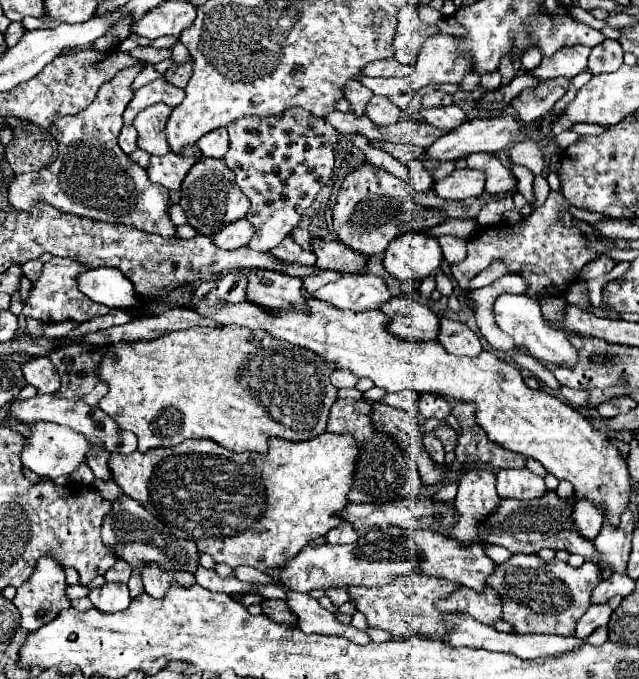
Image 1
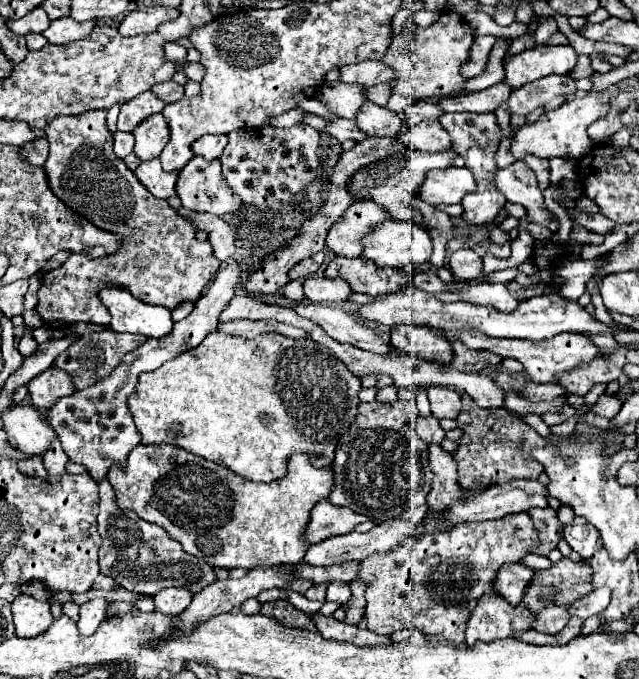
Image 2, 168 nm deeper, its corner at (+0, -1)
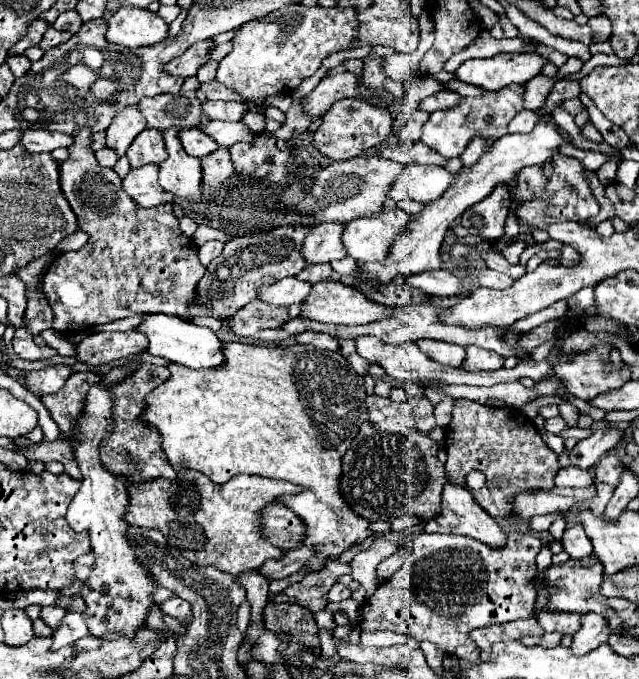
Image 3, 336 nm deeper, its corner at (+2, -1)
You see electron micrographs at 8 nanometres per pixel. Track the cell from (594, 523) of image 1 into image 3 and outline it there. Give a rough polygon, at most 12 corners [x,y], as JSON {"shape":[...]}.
{"shape":[[581,524],[565,530],[561,544],[571,558],[593,552]]}

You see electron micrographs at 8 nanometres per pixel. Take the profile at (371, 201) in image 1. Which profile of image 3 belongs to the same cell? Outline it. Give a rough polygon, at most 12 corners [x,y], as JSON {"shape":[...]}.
{"shape":[[319,224],[303,240],[305,264],[345,258],[343,224]]}

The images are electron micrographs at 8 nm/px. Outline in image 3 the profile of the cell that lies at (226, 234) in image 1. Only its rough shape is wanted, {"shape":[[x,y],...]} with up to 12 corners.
{"shape":[[223,242],[199,248],[199,260],[207,266],[221,254]]}

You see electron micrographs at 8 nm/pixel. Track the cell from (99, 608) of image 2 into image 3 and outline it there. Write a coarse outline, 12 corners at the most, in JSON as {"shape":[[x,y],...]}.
{"shape":[[65,614],[51,634],[51,650],[87,636],[81,614]]}

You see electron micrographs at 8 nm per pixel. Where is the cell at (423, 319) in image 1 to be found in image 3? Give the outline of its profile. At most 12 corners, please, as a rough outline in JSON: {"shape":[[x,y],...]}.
{"shape":[[421,339],[418,346],[443,366],[461,368],[463,346]]}

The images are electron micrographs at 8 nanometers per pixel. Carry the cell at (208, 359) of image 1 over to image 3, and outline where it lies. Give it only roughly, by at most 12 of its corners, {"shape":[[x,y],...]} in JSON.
{"shape":[[315,346],[171,364],[145,422],[175,472],[303,488],[319,572],[373,538],[341,494],[363,376]]}

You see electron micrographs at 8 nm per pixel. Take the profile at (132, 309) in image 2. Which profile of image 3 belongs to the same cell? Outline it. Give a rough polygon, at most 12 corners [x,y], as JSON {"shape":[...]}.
{"shape":[[147,314],[137,330],[153,356],[219,368],[223,342],[209,328]]}

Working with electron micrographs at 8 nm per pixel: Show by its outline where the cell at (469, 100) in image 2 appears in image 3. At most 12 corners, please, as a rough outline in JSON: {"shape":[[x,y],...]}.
{"shape":[[435,92],[419,102],[419,110],[447,110],[459,102],[457,92]]}

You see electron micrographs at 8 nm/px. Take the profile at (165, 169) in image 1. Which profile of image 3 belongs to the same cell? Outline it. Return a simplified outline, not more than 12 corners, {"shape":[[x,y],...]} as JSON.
{"shape":[[141,166],[123,178],[123,190],[141,206],[173,202],[157,182],[157,166]]}

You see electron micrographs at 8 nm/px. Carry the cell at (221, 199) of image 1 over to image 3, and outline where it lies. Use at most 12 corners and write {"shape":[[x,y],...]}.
{"shape":[[229,148],[201,158],[203,186],[223,188],[233,174]]}

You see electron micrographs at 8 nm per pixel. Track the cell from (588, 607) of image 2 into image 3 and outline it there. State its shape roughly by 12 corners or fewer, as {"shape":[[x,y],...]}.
{"shape":[[543,609],[537,614],[546,632],[575,634],[581,616]]}

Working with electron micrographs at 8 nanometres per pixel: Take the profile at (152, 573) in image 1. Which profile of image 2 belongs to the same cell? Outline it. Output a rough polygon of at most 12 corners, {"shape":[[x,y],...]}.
{"shape":[[163,588],[155,610],[181,614],[191,604],[191,590]]}

